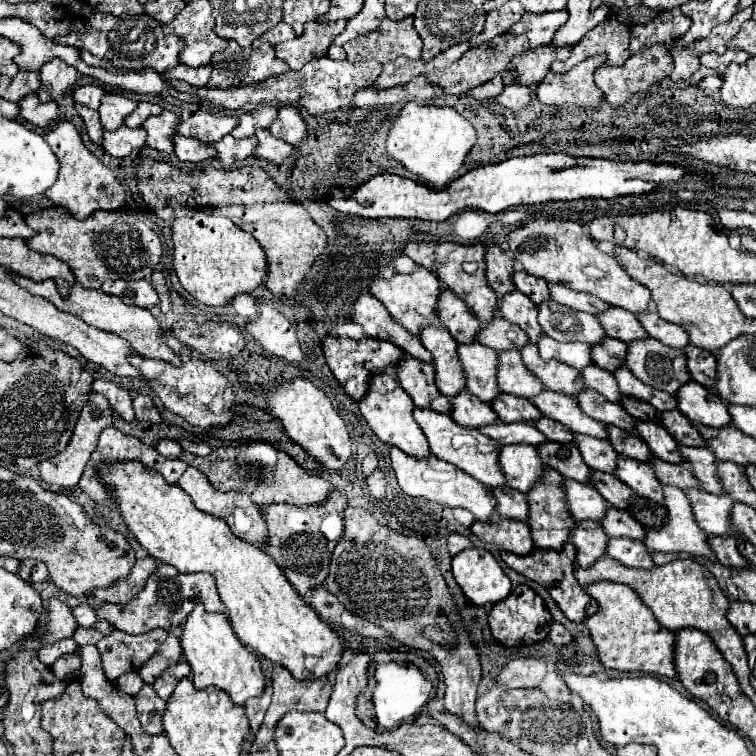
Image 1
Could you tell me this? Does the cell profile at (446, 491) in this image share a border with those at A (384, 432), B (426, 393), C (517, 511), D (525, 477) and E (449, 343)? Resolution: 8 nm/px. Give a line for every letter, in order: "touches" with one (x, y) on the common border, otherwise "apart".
A: touches (408, 455)
B: apart
C: touches (495, 498)
D: apart
E: apart

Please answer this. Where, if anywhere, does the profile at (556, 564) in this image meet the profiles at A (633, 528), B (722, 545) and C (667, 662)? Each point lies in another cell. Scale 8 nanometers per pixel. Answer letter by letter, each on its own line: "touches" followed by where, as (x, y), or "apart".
A: apart
B: apart
C: touches (594, 601)

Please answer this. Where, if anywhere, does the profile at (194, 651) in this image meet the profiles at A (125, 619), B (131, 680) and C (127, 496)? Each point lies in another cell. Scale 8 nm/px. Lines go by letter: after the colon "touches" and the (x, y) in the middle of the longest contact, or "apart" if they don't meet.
A: touches (204, 611)
B: apart
C: touches (238, 638)

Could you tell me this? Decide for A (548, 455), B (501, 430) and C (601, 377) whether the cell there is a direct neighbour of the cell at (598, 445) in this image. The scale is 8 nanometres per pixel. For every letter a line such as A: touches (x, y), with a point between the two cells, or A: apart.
A: touches (582, 456)
B: apart
C: apart

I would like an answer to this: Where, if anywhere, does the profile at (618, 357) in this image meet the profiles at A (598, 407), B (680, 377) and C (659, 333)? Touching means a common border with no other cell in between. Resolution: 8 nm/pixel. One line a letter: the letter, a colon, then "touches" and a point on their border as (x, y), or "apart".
A: apart
B: touches (626, 355)
C: apart

